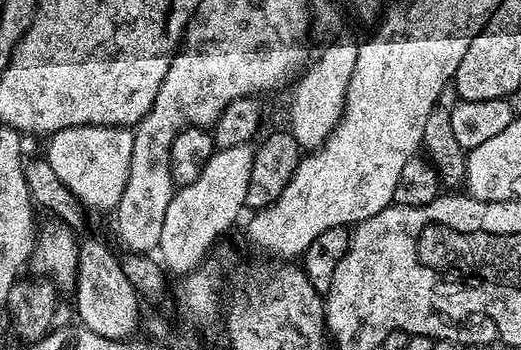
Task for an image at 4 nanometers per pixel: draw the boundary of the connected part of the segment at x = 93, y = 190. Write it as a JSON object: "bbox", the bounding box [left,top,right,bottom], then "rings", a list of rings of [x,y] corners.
{"bbox":[45,126,134,210],"rings":[[[117,126],[66,127],[48,137],[45,159],[60,178],[64,189],[85,206],[99,210],[113,210],[125,192],[133,154],[134,131]]]}

